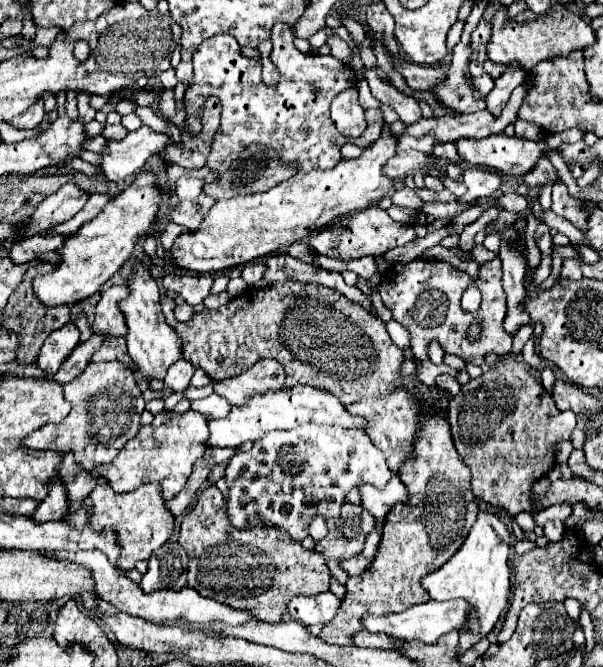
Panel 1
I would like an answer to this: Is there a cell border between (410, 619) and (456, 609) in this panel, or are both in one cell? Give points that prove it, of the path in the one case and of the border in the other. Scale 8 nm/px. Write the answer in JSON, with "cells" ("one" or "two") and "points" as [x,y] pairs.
{"cells":"one","points":[[433,611]]}

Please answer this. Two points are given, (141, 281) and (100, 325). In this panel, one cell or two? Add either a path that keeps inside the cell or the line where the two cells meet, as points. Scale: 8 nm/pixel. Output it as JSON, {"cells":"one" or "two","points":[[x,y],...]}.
{"cells":"two","points":[[125,336],[127,335],[126,318],[123,316],[119,304],[120,301],[126,299],[130,294],[129,286],[127,285]]}

